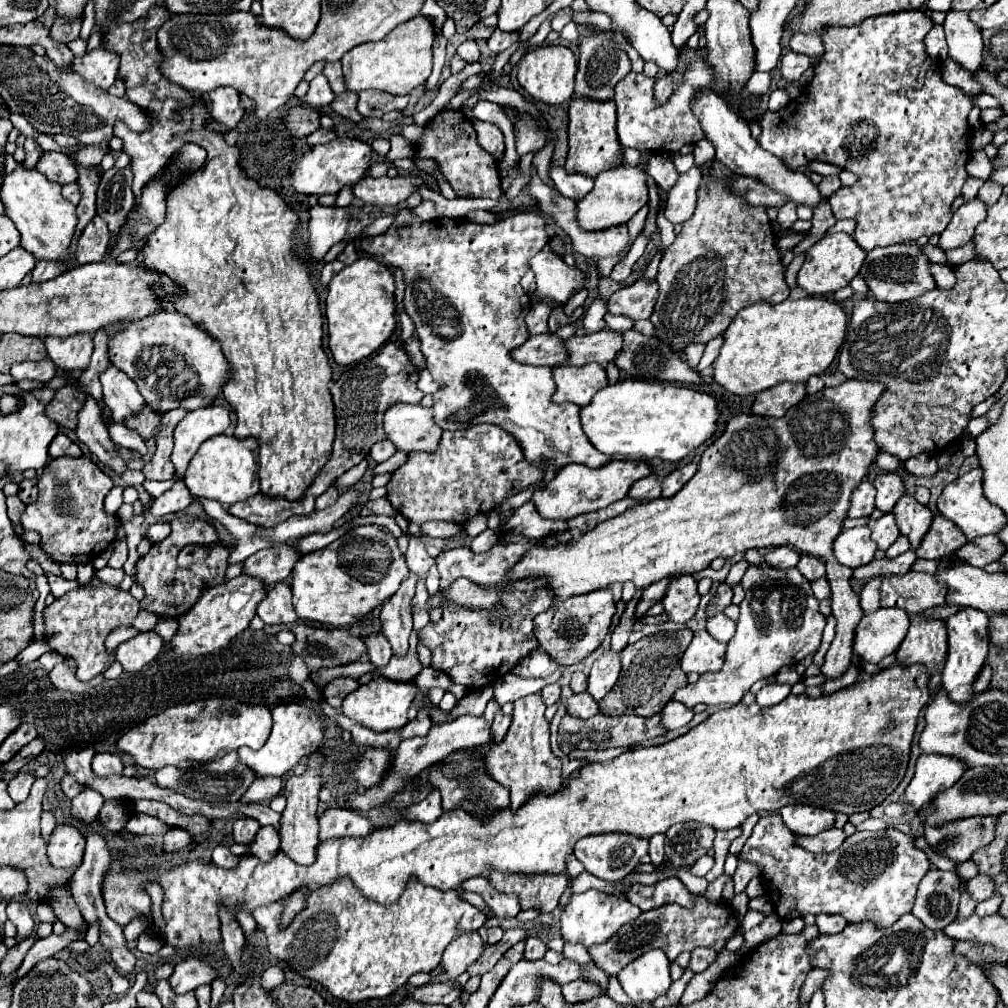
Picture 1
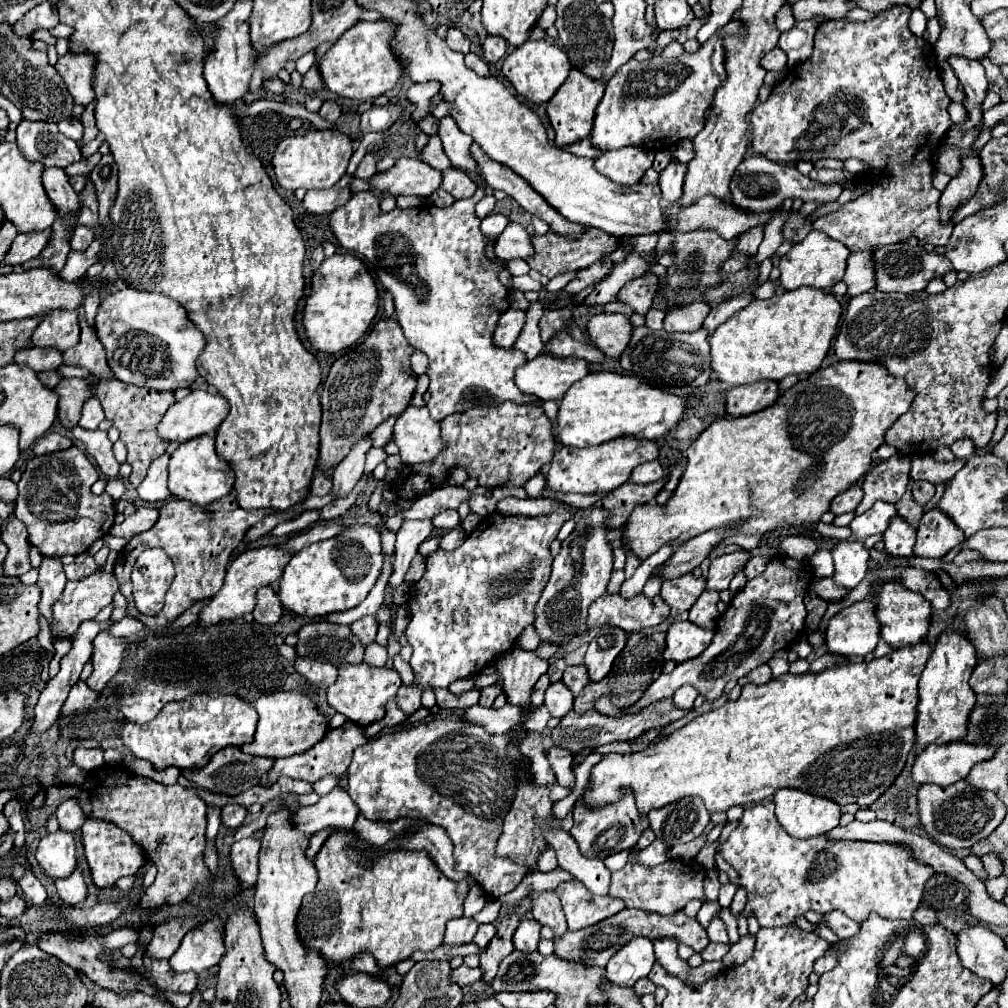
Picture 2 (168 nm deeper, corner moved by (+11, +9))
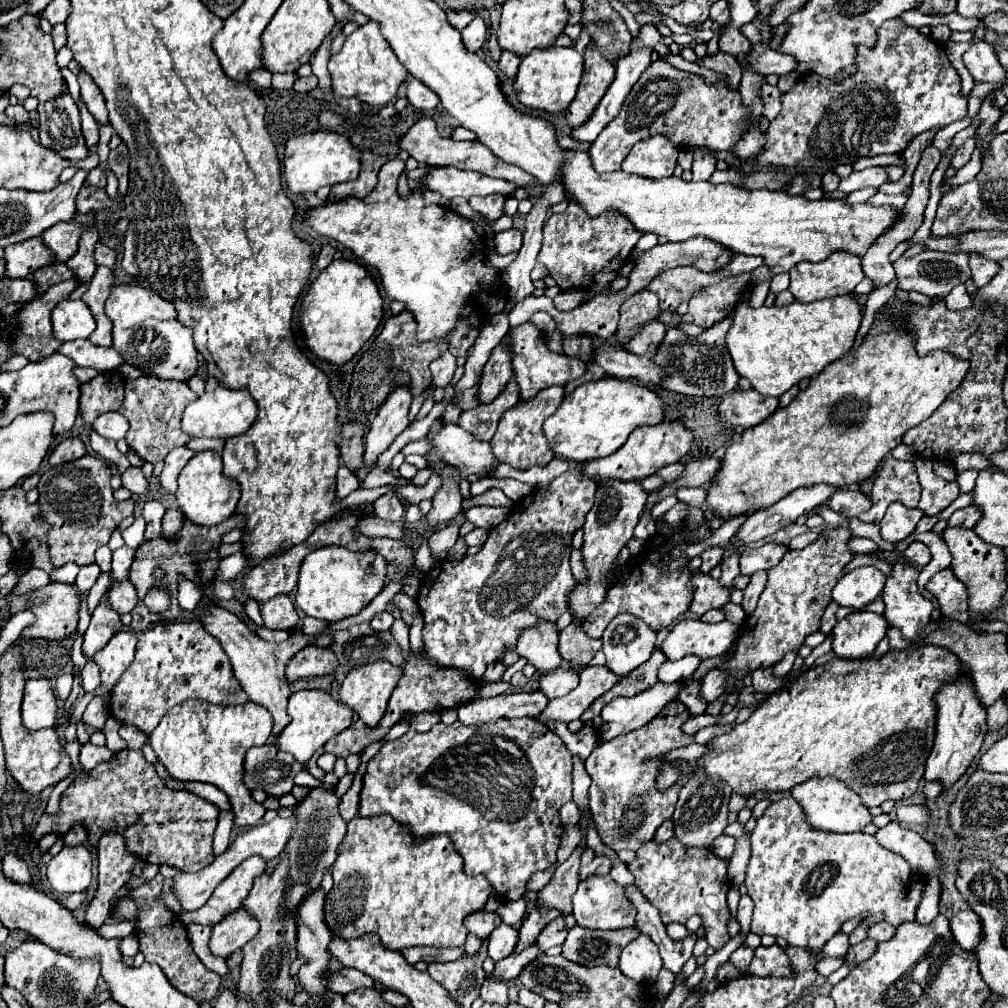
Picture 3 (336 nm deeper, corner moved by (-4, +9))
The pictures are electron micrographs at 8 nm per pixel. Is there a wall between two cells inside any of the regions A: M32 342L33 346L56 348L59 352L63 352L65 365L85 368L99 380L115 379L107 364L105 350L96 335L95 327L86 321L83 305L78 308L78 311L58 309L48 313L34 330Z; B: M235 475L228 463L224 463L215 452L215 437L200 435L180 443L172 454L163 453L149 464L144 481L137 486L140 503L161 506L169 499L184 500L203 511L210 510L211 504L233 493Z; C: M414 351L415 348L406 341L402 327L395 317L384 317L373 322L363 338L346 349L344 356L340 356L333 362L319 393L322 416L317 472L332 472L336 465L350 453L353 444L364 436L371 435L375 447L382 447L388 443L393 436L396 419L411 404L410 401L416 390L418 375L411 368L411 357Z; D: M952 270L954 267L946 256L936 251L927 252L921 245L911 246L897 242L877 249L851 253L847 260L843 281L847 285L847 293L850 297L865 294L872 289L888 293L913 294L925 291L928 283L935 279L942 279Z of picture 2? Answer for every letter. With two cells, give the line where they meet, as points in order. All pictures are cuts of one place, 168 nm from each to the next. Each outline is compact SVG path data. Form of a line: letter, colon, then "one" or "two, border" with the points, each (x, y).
A: two, border (77, 311), (76, 316), (80, 330), (79, 338), (72, 347), (63, 352)
B: two, border (171, 454), (167, 465), (166, 486), (168, 493), (172, 497)
C: two, border (399, 416), (390, 415), (371, 434)
D: two, border (875, 249), (872, 254), (875, 265), (875, 288)

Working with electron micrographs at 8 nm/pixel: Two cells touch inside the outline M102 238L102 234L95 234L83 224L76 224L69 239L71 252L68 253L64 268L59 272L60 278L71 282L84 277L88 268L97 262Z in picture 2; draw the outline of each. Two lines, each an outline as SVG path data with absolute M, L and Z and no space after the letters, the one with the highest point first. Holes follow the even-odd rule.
M76 224L69 239L71 250L75 250L75 252L85 252L85 250L88 250L90 243L93 242L95 235L92 229L88 229L88 227L85 227L83 224Z
M96 234L93 242L90 243L88 250L85 250L85 252L71 250L68 253L64 268L59 272L60 278L71 282L84 277L84 273L88 268L97 262L97 253L100 252L102 238L102 234Z

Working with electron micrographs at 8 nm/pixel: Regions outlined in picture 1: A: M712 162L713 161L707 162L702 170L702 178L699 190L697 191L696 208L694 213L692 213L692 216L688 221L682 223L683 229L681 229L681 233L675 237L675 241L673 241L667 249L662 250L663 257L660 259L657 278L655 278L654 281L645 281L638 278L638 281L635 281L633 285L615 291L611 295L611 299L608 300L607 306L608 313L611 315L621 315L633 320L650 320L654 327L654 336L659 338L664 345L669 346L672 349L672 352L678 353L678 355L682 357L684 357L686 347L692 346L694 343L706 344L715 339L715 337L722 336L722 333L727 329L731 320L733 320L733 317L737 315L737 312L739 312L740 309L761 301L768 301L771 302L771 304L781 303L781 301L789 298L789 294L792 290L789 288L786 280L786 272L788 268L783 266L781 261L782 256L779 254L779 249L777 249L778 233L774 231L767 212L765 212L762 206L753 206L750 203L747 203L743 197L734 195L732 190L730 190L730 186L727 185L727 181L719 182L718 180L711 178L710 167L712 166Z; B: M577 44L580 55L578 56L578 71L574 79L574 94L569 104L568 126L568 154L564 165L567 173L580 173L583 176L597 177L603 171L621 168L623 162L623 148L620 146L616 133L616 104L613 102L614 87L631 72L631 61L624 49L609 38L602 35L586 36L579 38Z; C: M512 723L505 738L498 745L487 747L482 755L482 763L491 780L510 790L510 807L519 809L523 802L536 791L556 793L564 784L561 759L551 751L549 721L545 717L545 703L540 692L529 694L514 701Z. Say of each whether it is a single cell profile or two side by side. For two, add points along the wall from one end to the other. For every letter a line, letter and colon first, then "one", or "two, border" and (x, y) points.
A: two, border (654, 279), (657, 286), (657, 298), (650, 319)
B: two, border (573, 99), (592, 99), (611, 100)
C: one

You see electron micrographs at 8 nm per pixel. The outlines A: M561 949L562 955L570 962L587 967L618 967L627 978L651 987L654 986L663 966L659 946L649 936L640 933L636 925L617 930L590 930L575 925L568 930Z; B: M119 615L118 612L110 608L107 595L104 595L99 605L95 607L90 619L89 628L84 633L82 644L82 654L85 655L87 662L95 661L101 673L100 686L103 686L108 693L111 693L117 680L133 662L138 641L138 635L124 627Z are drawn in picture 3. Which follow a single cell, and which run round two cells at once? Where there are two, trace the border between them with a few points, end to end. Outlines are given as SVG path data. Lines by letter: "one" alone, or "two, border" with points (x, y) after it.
A: two, border (640, 933), (619, 953), (618, 966)
B: two, border (125, 628), (117, 631), (94, 654), (94, 660)

